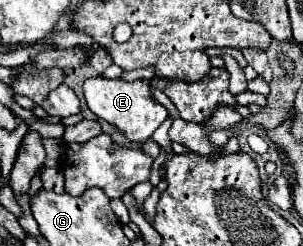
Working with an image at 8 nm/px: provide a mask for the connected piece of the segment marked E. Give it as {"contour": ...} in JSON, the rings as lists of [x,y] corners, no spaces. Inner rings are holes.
{"contour":[[[95,76],[95,78],[85,80],[83,94],[85,94],[85,100],[87,100],[89,110],[97,118],[101,118],[101,120],[117,126],[121,132],[125,132],[125,136],[131,142],[145,142],[145,140],[149,140],[153,136],[153,132],[169,116],[167,110],[153,98],[153,92],[151,92],[151,86],[149,86],[147,80],[125,82],[121,78],[111,80],[111,78]]]}

